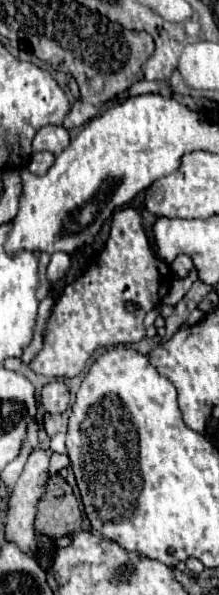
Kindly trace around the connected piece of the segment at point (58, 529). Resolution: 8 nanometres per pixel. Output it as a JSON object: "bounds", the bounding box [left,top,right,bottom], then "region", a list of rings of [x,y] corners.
{"bounds":[35,477,81,539],"region":[[[51,477],[45,495],[37,505],[35,531],[51,539],[61,539],[79,527],[81,511],[71,487],[61,477]]]}

